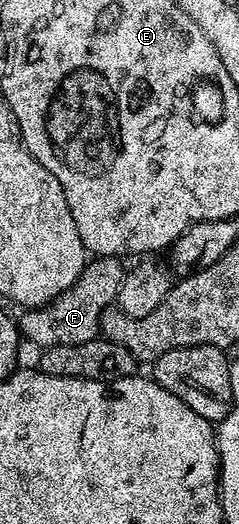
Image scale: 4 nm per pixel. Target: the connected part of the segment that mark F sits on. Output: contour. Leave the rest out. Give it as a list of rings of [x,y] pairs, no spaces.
[[[101,255],[85,262],[84,272],[78,277],[70,289],[66,289],[56,299],[51,299],[44,307],[34,307],[23,312],[24,316],[19,316],[18,326],[21,336],[32,343],[37,343],[37,348],[57,347],[58,345],[82,345],[86,341],[97,338],[100,335],[100,318],[107,307],[113,306],[118,297],[118,289],[122,289],[124,280],[125,264],[115,255]]]

